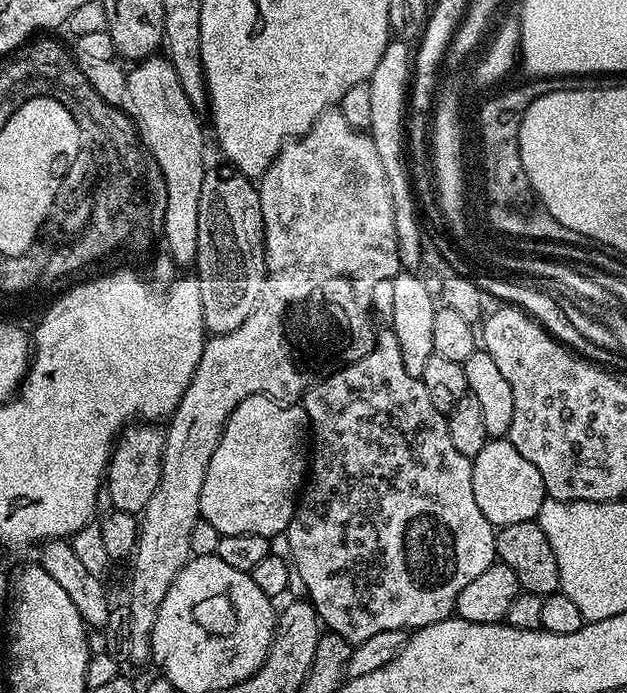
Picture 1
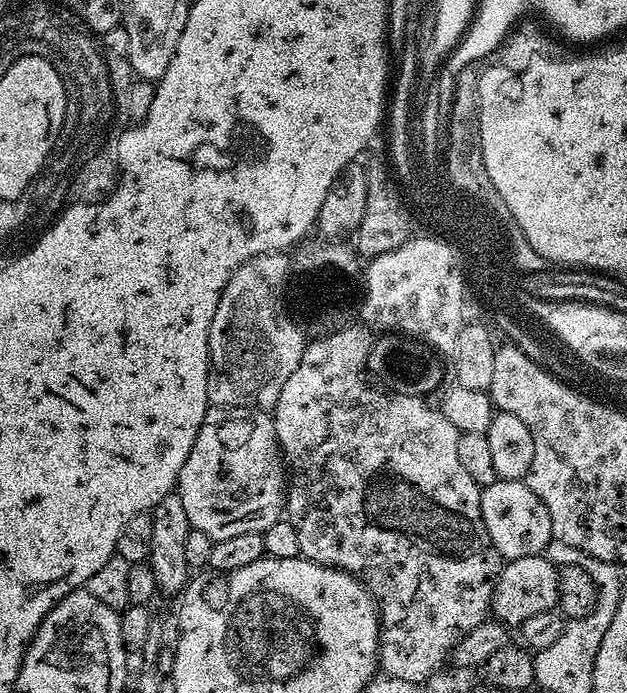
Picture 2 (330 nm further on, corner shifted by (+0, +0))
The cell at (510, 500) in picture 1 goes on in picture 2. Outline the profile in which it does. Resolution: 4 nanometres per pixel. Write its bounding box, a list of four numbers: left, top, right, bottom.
[480,480,553,561]

